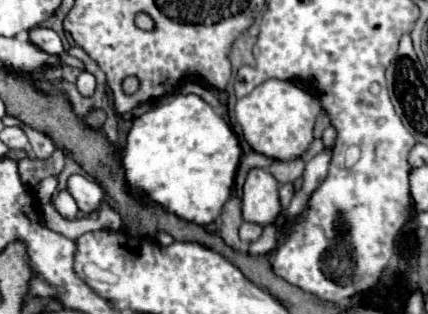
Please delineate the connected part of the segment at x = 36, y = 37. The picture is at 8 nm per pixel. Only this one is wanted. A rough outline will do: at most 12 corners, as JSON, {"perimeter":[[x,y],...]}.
{"perimeter":[[50,28],[30,30],[30,40],[40,50],[70,60],[60,36]]}

